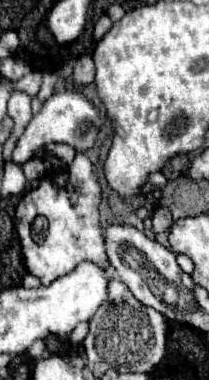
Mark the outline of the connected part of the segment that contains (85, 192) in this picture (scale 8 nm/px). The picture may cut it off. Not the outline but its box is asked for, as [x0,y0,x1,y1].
[16,154,110,286]

